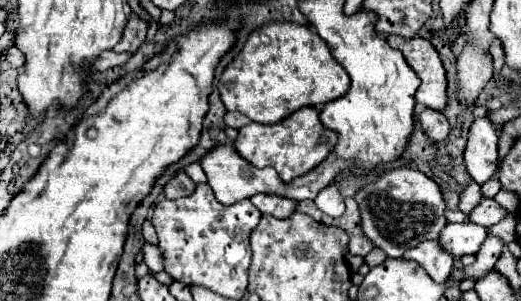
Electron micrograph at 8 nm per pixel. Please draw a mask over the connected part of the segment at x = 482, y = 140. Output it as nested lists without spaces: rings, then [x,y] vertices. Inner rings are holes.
[[[487,117],[475,119],[465,149],[467,171],[479,185],[483,185],[497,173],[497,163],[497,133],[493,125],[489,125]]]

